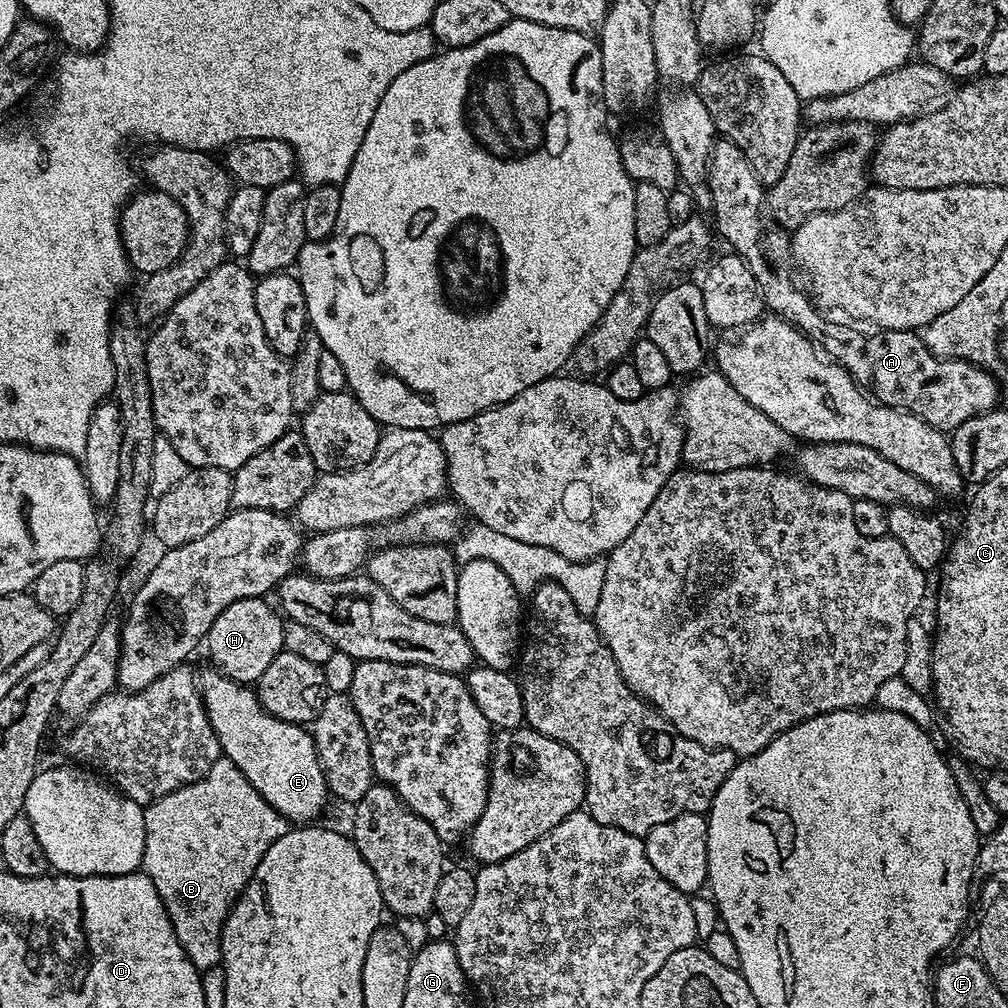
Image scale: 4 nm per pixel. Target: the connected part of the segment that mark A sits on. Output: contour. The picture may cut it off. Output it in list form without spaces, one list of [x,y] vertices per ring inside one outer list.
[[[840,322],[842,342],[848,342],[848,365],[841,362],[840,367],[845,368],[861,389],[871,393],[879,403],[886,404],[889,408],[902,408],[906,412],[913,412],[918,418],[922,418],[945,434],[951,434],[955,428],[962,426],[962,422],[981,416],[983,412],[991,412],[997,407],[996,399],[1001,399],[1002,396],[1000,386],[986,369],[965,360],[941,360],[912,330],[903,332],[886,328],[868,330],[868,333],[864,333],[863,330],[865,331],[863,327]]]

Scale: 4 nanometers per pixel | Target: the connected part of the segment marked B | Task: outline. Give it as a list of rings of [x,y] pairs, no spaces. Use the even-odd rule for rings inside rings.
[[[221,758],[198,782],[182,786],[147,805],[144,825],[146,846],[142,871],[154,882],[154,890],[158,890],[166,906],[182,950],[195,968],[217,967],[220,964],[220,935],[228,912],[239,900],[269,846],[290,831],[290,821],[264,801],[234,762]]]

